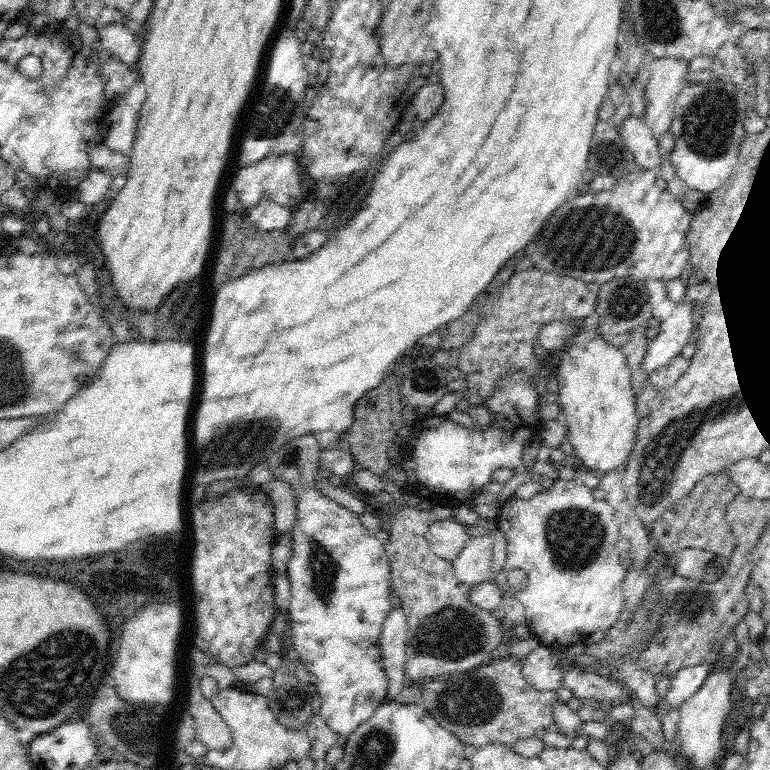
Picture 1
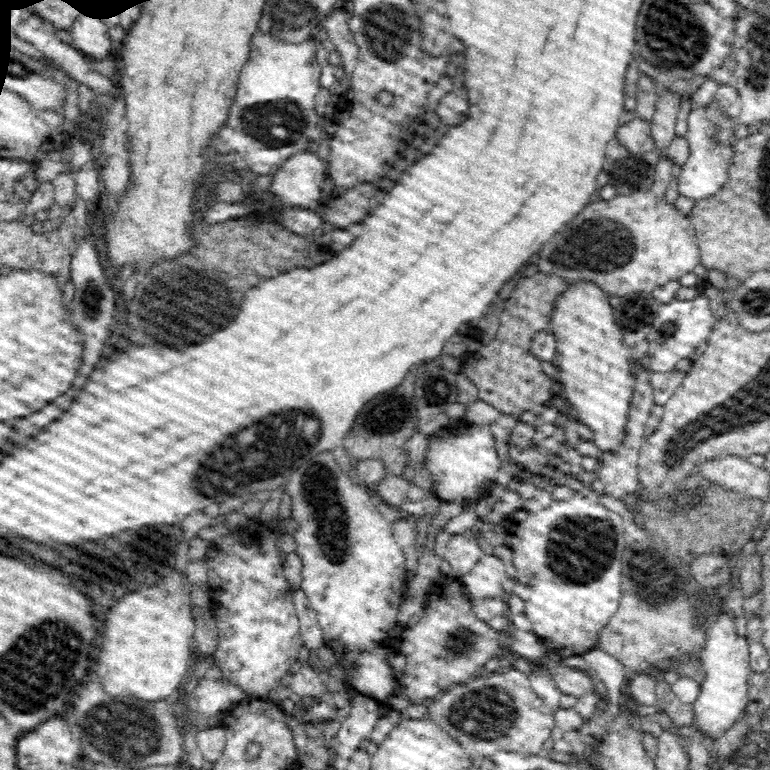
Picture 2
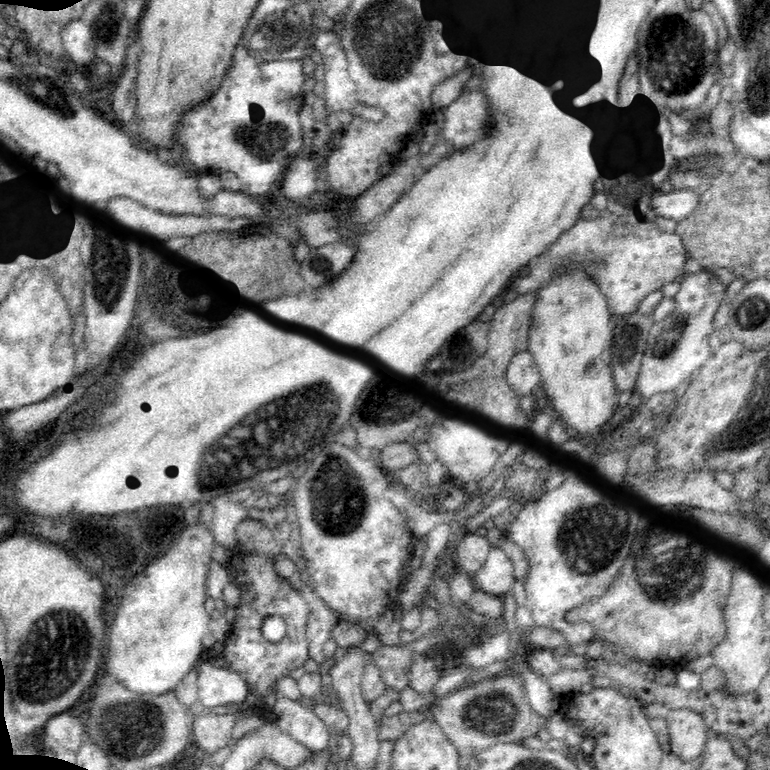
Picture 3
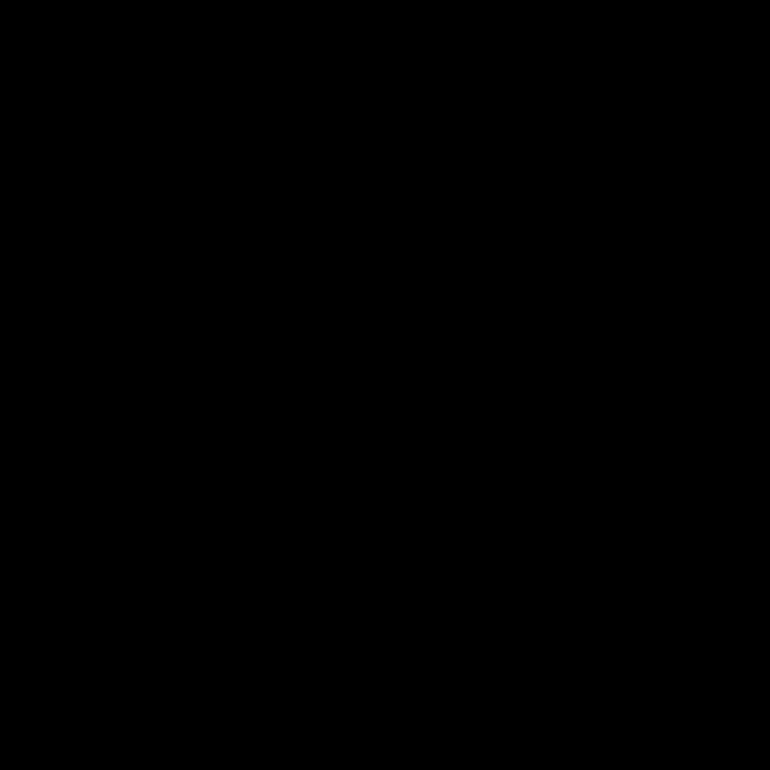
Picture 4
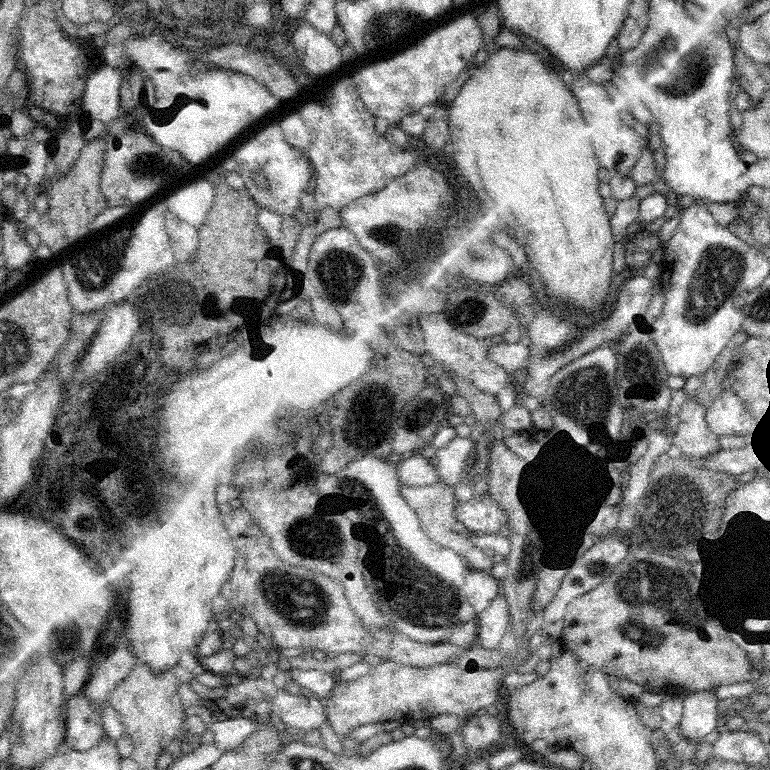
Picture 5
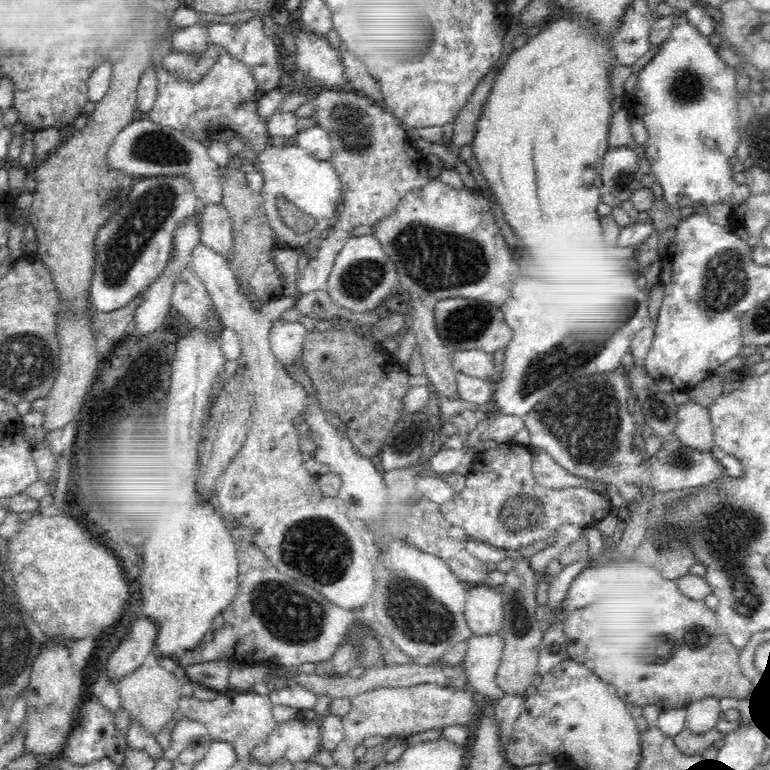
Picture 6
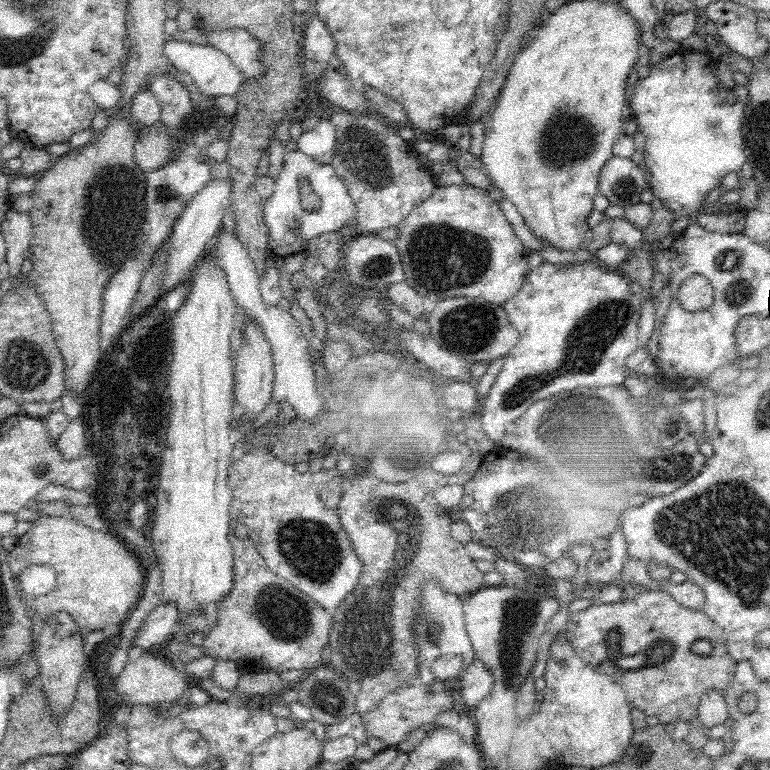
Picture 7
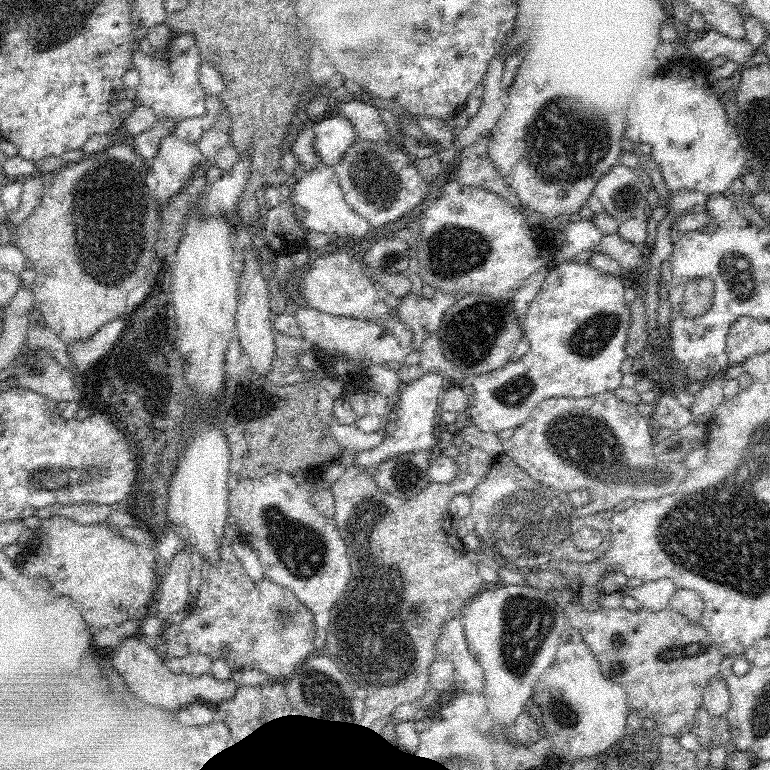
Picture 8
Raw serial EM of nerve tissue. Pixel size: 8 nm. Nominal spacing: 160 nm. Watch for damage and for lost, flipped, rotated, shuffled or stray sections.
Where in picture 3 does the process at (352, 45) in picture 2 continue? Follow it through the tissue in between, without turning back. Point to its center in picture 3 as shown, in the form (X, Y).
(339, 91)

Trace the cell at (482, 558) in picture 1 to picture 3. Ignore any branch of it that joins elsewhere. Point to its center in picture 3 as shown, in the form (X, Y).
(497, 576)

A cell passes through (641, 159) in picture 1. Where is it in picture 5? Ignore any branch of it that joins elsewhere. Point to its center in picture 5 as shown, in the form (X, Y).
(617, 147)

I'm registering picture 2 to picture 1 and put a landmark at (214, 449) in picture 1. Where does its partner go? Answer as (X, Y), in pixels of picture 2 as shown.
(235, 453)

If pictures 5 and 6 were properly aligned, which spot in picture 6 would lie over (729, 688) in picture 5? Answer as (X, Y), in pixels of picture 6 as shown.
(724, 694)

